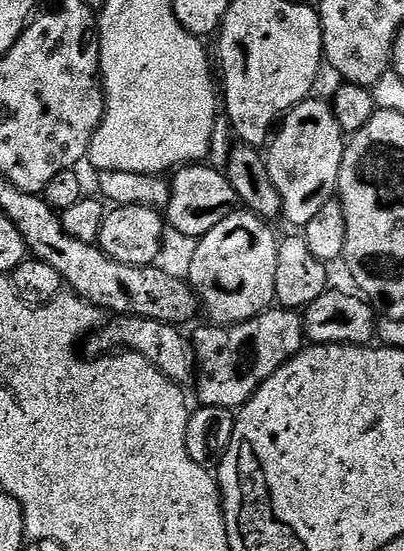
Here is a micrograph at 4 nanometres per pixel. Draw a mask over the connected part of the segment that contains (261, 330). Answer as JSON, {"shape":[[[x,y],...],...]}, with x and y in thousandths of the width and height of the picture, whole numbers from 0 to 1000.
{"shape":[[[668,561],[599,586],[574,590],[505,590],[473,608],[478,648],[488,653],[483,704],[488,731],[502,739],[594,742],[634,710],[725,646],[757,628],[755,590],[748,574],[725,561]]]}

